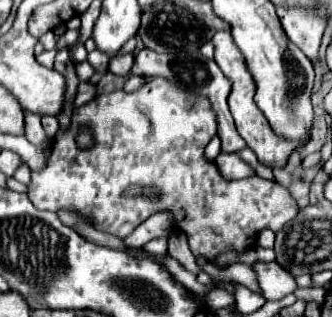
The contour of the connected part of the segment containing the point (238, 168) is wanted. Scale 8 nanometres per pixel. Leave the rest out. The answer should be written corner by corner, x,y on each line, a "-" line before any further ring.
220,153
216,159
216,165
226,179
244,179
254,175
254,169
248,163
242,163
238,153
230,153
230,155

